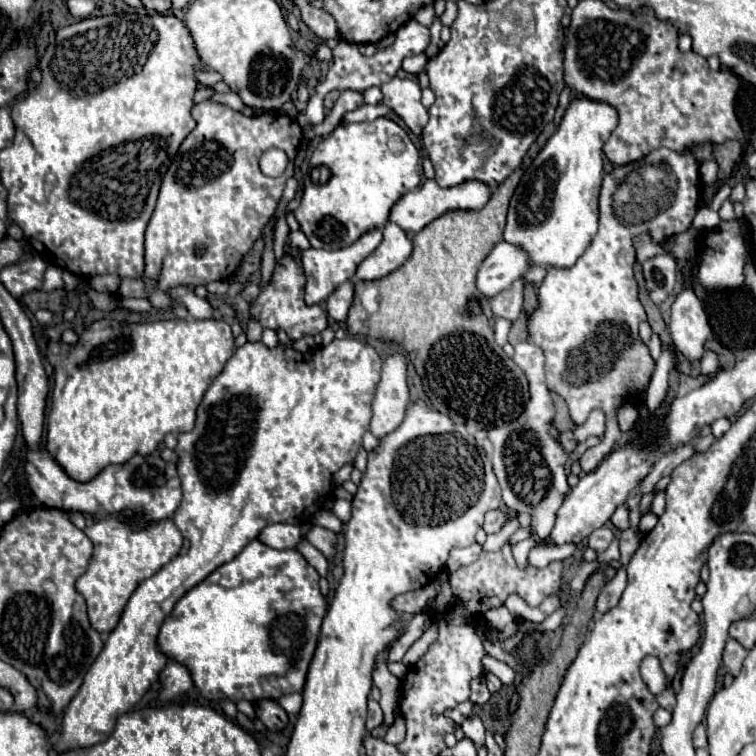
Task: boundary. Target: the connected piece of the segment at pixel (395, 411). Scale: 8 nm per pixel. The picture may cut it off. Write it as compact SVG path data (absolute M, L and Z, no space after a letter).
M392 353L382 361L380 383L376 385L372 401L370 431L378 439L392 433L402 423L408 403L410 395L406 385L406 357L402 353Z

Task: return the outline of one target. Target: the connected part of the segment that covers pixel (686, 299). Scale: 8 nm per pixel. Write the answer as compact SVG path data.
M684 289L674 301L668 329L678 353L688 361L702 361L706 353L704 345L712 337L712 331L702 303L692 289Z

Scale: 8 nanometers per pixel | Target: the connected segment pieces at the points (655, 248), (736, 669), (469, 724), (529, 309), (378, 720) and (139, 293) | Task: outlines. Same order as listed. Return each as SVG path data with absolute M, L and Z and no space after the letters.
M646 235L638 237L638 239L634 241L634 245L636 245L636 253L638 253L638 255L636 255L638 263L644 263L644 261L648 261L648 259L652 259L652 257L664 253L662 245L650 241L650 237L646 237Z
M730 639L724 647L724 657L722 657L722 665L726 667L726 671L736 677L742 669L742 663L744 663L744 657L746 657L746 649L736 641L736 639Z
M472 713L472 715L462 723L462 731L464 731L464 735L466 735L468 739L472 739L472 741L476 743L476 747L484 745L484 735L486 735L486 731L484 731L484 723L482 723L482 719L478 717L478 713Z
M526 285L526 289L524 289L524 311L526 311L526 315L532 315L536 311L536 305L538 305L536 291L532 285Z
M372 697L368 699L368 721L366 721L366 729L372 731L374 727L382 725L382 709L378 705L378 701L374 701Z
M122 279L122 285L120 285L118 293L124 295L124 297L146 297L142 279L136 279L136 281L132 281L132 279Z

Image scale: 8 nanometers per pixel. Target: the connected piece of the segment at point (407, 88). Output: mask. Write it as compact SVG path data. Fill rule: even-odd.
M394 77L380 89L384 93L382 103L392 107L414 135L420 135L424 125L428 123L428 109L420 103L420 85L416 83L416 79Z

